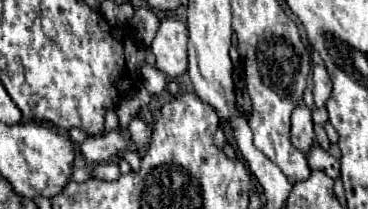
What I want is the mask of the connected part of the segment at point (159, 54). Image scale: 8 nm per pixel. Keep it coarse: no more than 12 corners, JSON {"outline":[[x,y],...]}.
{"outline":[[164,16],[152,42],[166,76],[188,70],[188,28]]}

